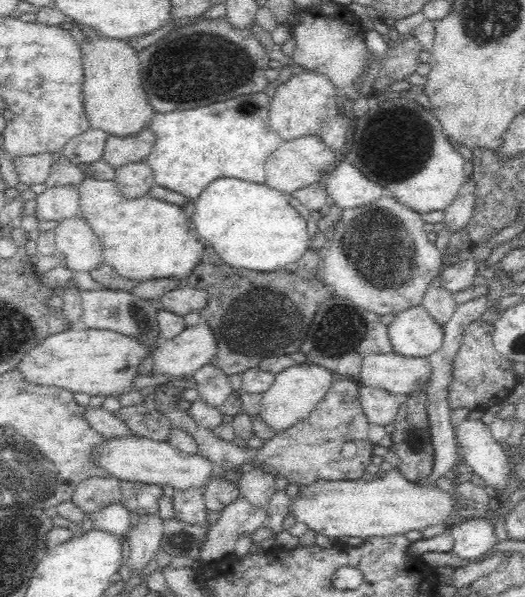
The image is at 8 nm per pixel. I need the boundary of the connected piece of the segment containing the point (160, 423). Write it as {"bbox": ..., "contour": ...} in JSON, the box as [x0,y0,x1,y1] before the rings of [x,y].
{"bbox":[114,404,171,443],"contour":[[[143,404],[121,407],[114,415],[123,421],[133,434],[162,443],[169,441],[171,423],[159,411],[146,409]]]}

